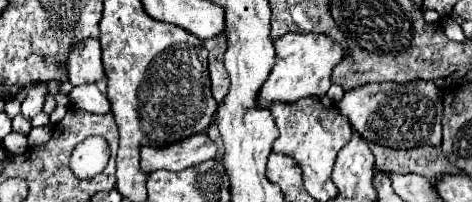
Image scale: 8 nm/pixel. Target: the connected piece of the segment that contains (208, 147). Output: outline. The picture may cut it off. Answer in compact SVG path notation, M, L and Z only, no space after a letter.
M195 134L193 138L167 146L165 150L151 150L149 146L145 146L145 150L141 152L141 166L145 172L155 172L161 168L179 172L183 168L197 166L201 162L215 158L217 158L215 142L207 134Z

